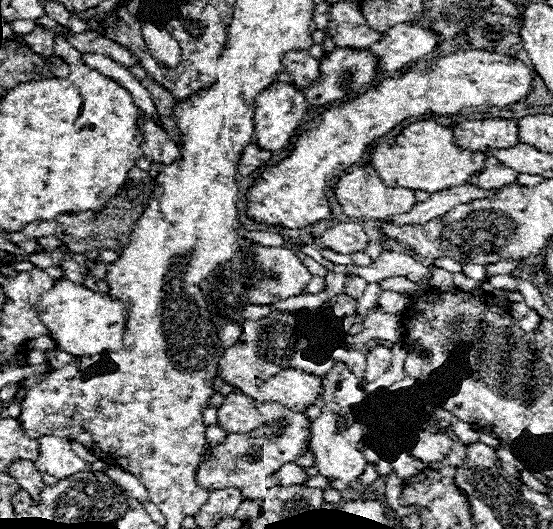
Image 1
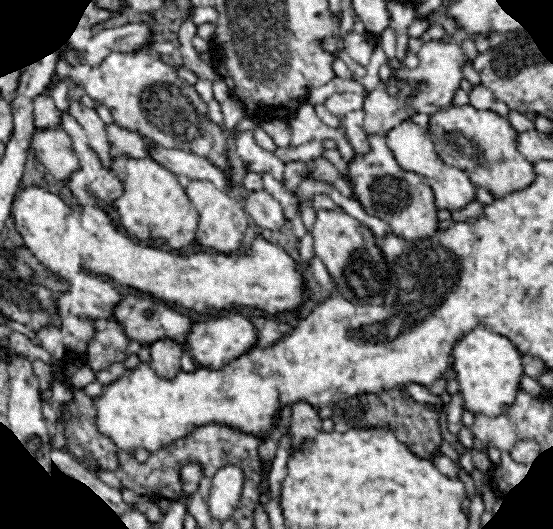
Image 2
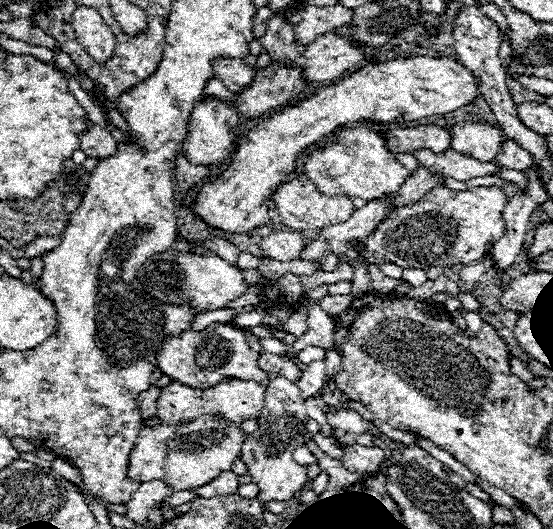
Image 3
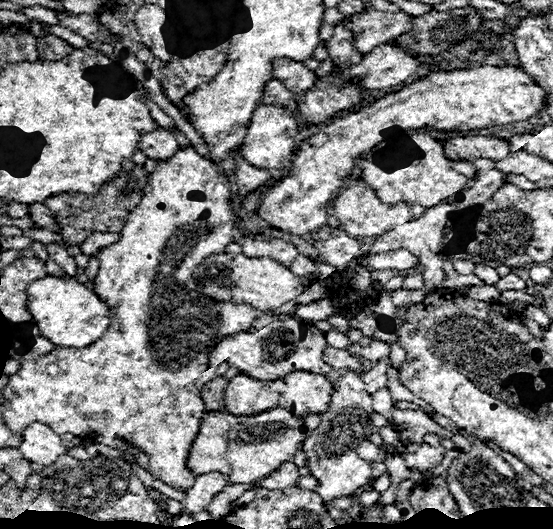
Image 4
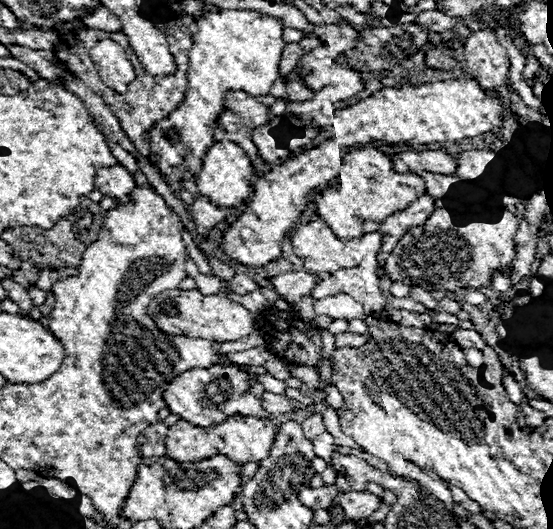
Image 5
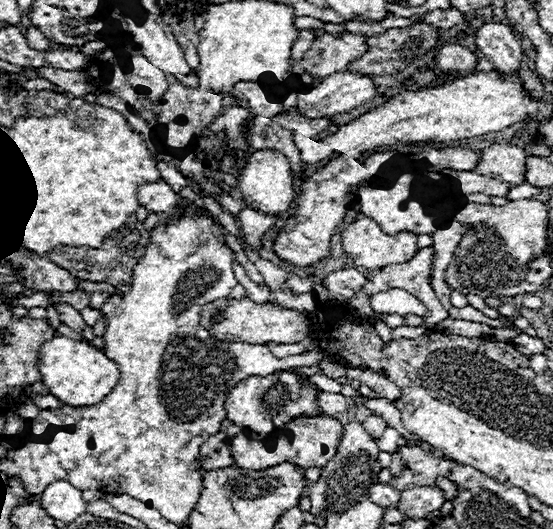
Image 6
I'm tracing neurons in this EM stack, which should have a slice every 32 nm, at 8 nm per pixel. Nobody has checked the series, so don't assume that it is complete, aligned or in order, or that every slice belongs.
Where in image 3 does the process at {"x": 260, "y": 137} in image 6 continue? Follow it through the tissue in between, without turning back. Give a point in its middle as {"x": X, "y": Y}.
{"x": 214, "y": 89}

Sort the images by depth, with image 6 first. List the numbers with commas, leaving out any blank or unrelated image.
6, 5, 4, 3, 2, 1

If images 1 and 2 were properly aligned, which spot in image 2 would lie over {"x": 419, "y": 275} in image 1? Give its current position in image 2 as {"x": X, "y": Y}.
{"x": 245, "y": 130}

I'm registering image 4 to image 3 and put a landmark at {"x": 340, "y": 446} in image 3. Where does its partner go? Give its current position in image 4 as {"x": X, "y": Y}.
{"x": 405, "y": 442}

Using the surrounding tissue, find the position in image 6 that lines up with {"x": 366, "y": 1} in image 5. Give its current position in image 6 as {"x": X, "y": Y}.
{"x": 377, "y": 4}

